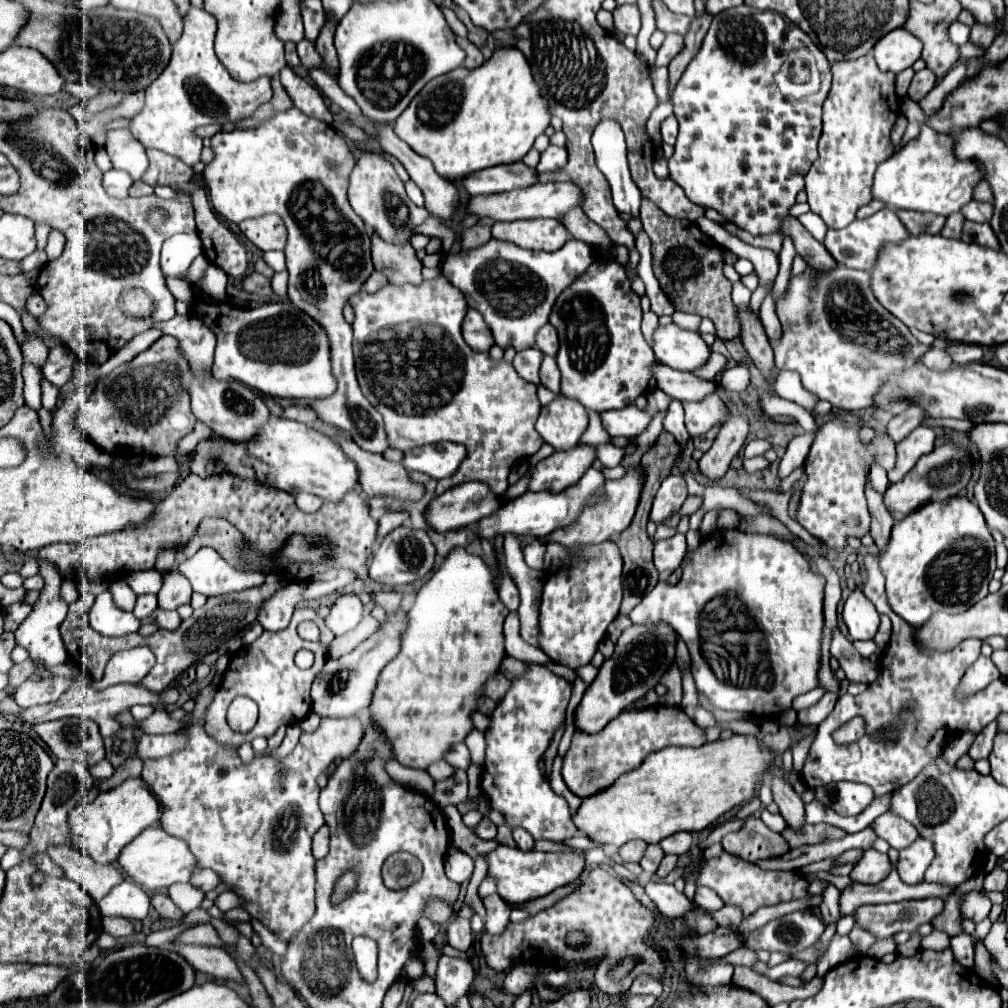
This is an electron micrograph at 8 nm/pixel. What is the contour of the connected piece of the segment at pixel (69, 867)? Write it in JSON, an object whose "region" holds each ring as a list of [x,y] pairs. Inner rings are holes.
{"region":[[[54,846],[48,856],[64,868],[66,876],[76,880],[94,898],[94,902],[102,900],[116,884],[124,880],[118,864],[98,864],[88,856],[82,858],[82,854],[76,860],[76,850],[72,846]]]}

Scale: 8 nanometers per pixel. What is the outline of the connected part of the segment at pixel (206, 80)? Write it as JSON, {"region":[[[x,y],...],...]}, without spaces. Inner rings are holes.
{"region":[[[190,8],[188,18],[184,18],[184,32],[180,40],[172,46],[172,58],[166,70],[148,86],[146,90],[146,102],[144,108],[130,118],[128,130],[130,134],[144,144],[144,148],[156,148],[166,154],[172,154],[186,162],[188,166],[194,166],[200,162],[202,154],[202,138],[196,134],[198,126],[214,124],[214,122],[236,122],[242,118],[248,118],[260,104],[268,102],[272,98],[272,80],[268,76],[260,76],[252,82],[236,82],[228,70],[220,64],[220,60],[214,54],[214,36],[216,36],[216,18],[200,8]]]}

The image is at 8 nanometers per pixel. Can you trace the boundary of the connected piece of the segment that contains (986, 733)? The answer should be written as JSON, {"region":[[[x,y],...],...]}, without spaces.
{"region":[[[997,719],[993,720],[979,733],[974,740],[970,750],[969,756],[974,760],[986,759],[989,757],[992,747],[993,739],[998,727]]]}

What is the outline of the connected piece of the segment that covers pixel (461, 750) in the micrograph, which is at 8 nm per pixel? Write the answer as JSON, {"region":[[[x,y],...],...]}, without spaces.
{"region":[[[458,742],[458,744],[452,746],[452,750],[444,756],[444,760],[446,760],[448,764],[456,766],[456,768],[466,770],[468,764],[470,764],[470,752],[468,752],[468,748],[466,748],[464,742]]]}

